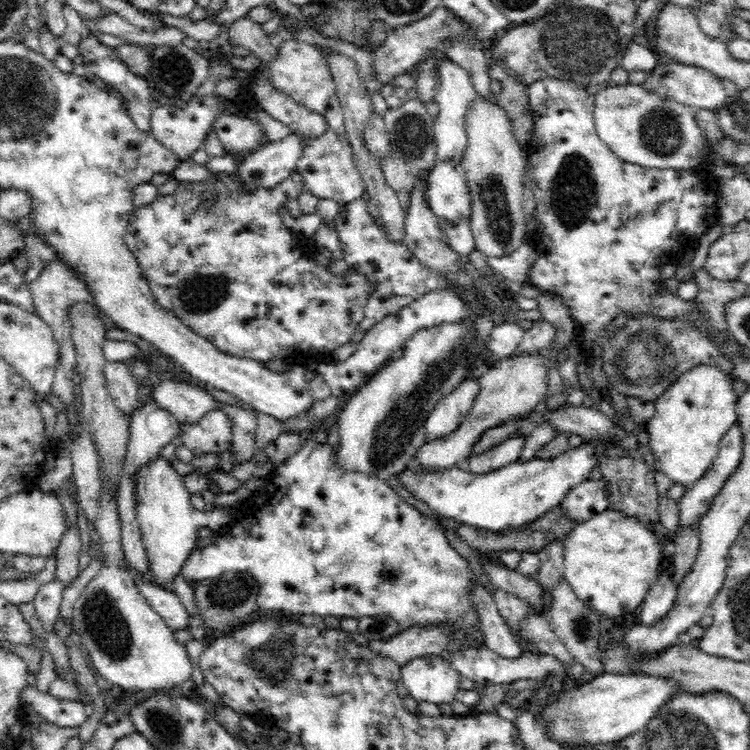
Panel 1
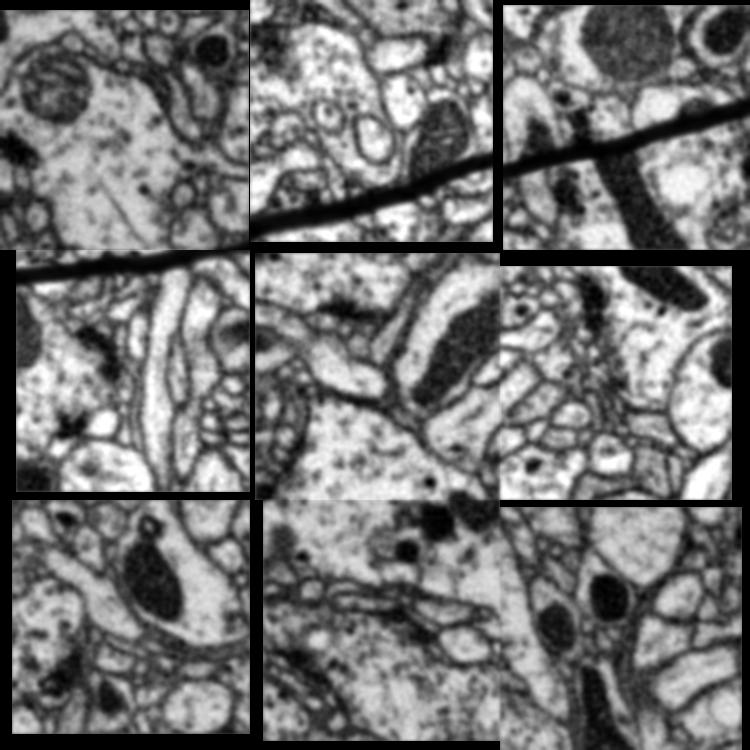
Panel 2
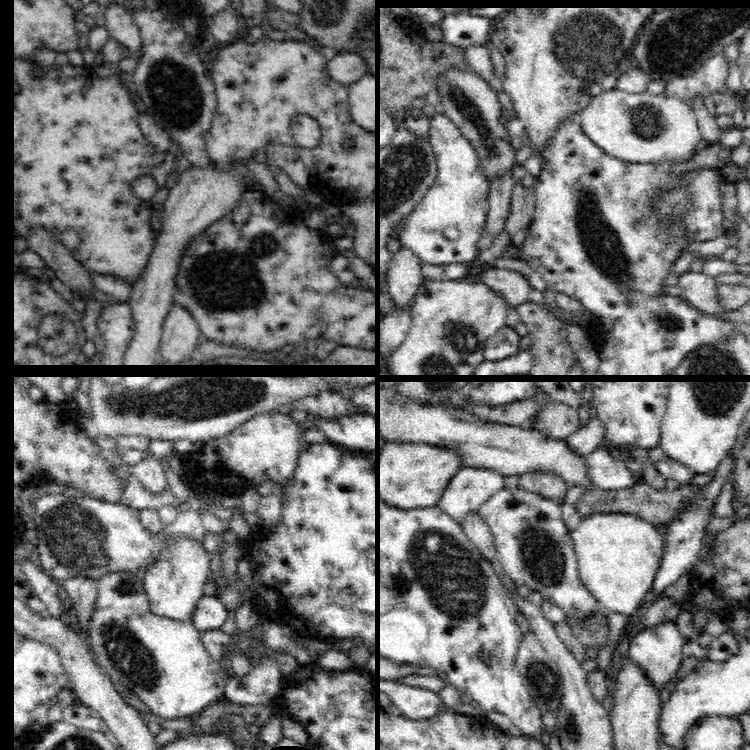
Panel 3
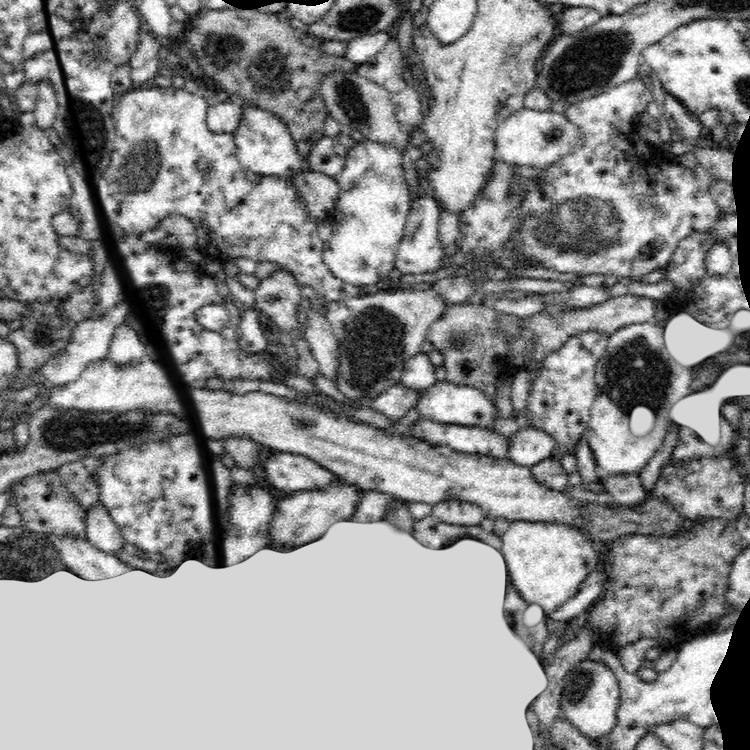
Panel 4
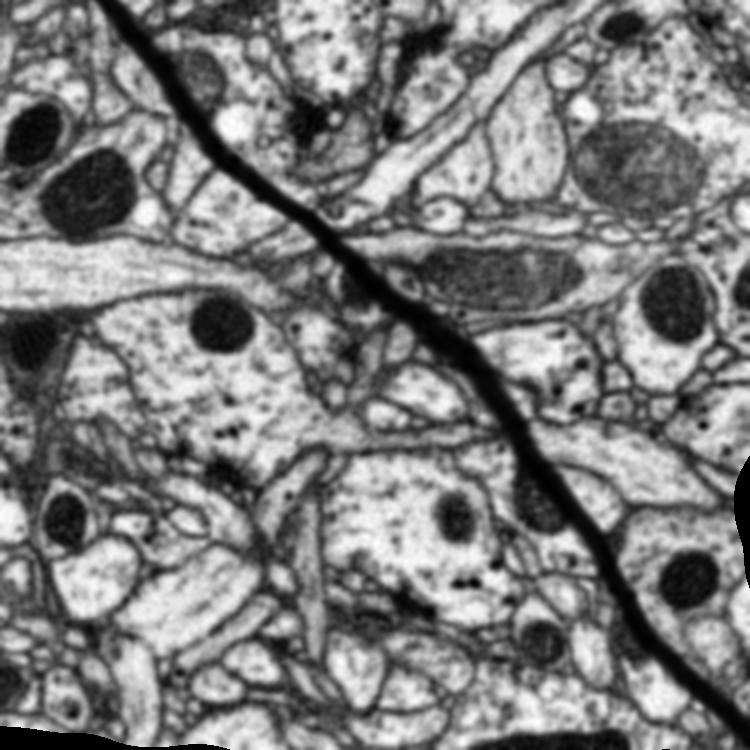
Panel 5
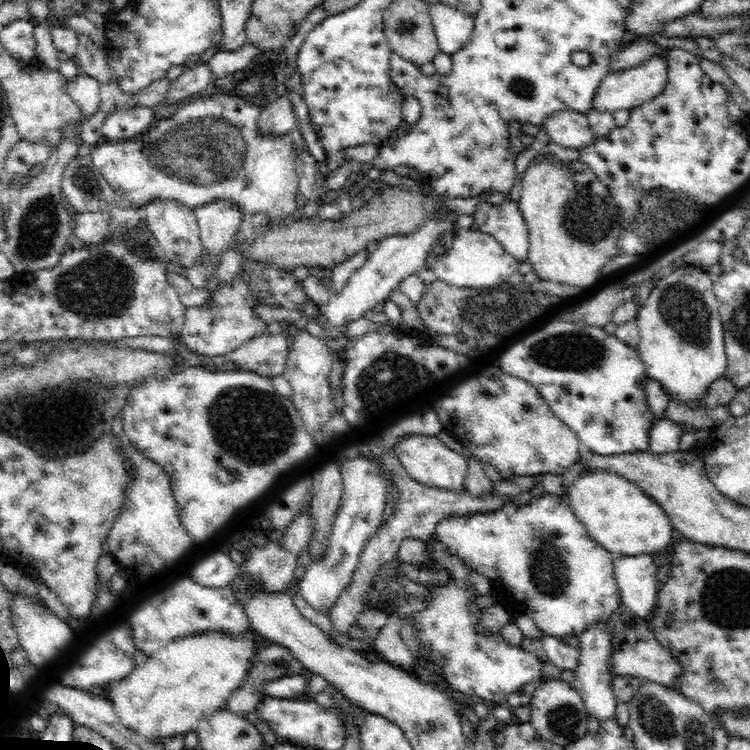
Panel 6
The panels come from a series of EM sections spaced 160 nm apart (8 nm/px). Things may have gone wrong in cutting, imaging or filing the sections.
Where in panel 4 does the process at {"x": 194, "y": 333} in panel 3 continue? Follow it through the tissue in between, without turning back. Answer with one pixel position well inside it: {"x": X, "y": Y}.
{"x": 126, "y": 349}

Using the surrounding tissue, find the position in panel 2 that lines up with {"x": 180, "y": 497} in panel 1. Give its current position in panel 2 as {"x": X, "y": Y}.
{"x": 228, "y": 445}

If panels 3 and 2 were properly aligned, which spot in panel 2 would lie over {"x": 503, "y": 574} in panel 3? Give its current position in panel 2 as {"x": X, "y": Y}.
{"x": 524, "y": 537}

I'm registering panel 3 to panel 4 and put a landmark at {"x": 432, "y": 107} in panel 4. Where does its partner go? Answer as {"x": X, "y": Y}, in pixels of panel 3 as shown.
{"x": 518, "y": 89}

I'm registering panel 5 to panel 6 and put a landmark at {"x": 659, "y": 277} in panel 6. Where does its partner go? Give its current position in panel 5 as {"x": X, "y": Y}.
{"x": 645, "y": 258}

